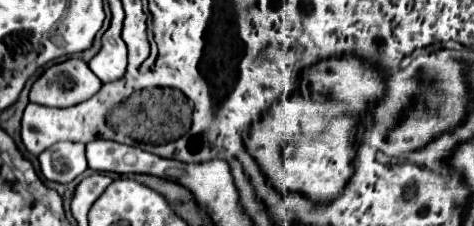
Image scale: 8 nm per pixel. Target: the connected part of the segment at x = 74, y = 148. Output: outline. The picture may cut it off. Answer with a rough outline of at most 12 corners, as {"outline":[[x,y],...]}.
{"outline":[[59,142],[39,156],[41,174],[67,184],[85,172],[85,146]]}

